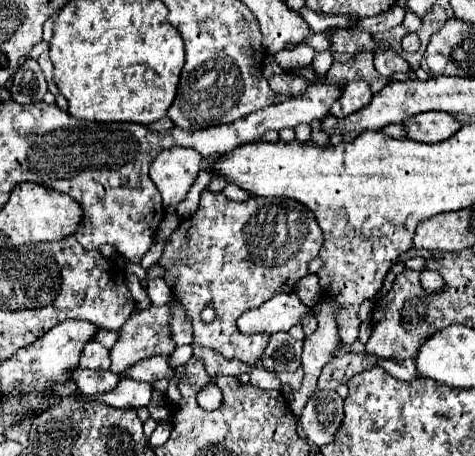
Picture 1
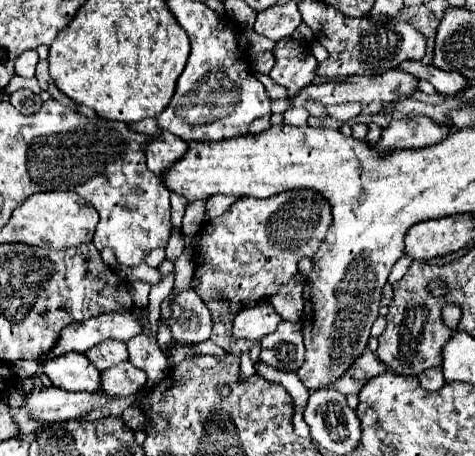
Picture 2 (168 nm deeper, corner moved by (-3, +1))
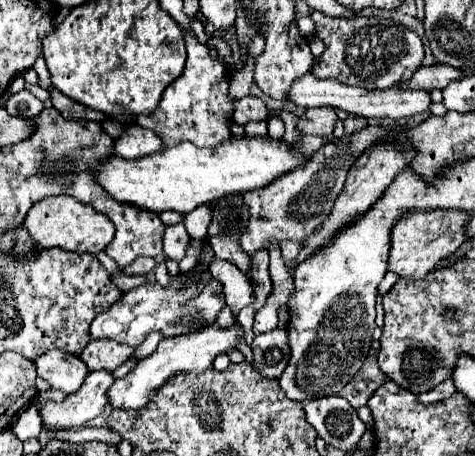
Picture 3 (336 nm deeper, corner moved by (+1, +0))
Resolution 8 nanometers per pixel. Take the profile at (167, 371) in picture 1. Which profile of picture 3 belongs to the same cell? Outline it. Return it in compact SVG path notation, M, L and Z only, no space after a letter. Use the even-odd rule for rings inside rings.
M91 371L83 387L75 395L67 395L63 403L47 403L39 409L45 427L65 429L65 427L83 427L87 421L103 413L109 403L109 387L115 377L109 371Z

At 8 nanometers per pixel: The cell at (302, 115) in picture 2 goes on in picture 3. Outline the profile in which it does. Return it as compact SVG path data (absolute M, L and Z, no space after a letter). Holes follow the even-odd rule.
M269 117L267 125L269 125L269 135L271 135L271 137L283 137L283 133L285 133L285 123L283 123L281 117Z

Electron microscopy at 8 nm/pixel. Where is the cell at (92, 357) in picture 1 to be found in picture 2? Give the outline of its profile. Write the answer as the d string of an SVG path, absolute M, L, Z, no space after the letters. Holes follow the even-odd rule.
M107 340L107 342L101 342L99 346L93 346L91 350L85 352L89 356L89 360L93 362L93 366L103 372L119 362L125 362L129 358L127 354L127 344L125 342L119 342L119 340Z

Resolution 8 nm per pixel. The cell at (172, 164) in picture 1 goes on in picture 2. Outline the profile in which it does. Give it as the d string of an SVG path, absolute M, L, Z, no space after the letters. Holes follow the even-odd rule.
M161 132L157 136L151 136L151 142L143 148L147 156L147 168L161 176L173 162L183 158L183 150L187 150L187 142L181 138L175 138L173 134Z

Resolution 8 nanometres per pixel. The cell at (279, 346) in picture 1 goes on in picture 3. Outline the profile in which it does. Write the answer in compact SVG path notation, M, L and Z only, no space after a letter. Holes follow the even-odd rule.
M277 327L267 333L259 333L251 343L255 355L255 369L269 379L279 379L291 357L287 329Z

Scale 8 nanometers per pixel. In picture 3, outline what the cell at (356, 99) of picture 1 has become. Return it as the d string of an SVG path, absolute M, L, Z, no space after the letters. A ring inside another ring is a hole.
M313 107L303 115L309 123L299 123L303 135L331 135L335 121L339 119L333 107Z

